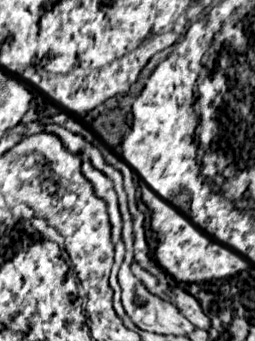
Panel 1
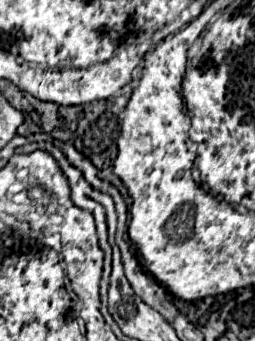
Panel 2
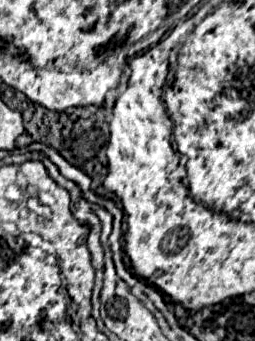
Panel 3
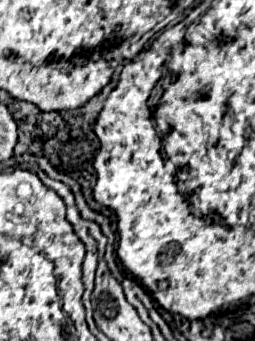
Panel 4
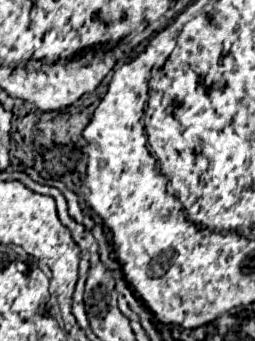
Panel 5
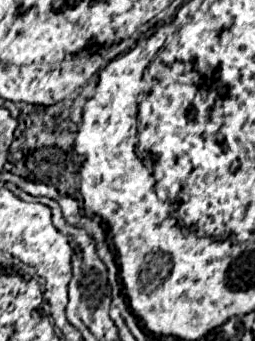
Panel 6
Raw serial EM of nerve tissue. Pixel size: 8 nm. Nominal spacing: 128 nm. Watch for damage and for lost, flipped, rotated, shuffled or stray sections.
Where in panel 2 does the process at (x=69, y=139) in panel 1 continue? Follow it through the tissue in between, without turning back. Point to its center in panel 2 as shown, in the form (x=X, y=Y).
(x=89, y=172)

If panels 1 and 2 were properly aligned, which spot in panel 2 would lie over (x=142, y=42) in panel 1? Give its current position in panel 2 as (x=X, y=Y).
(x=146, y=36)

